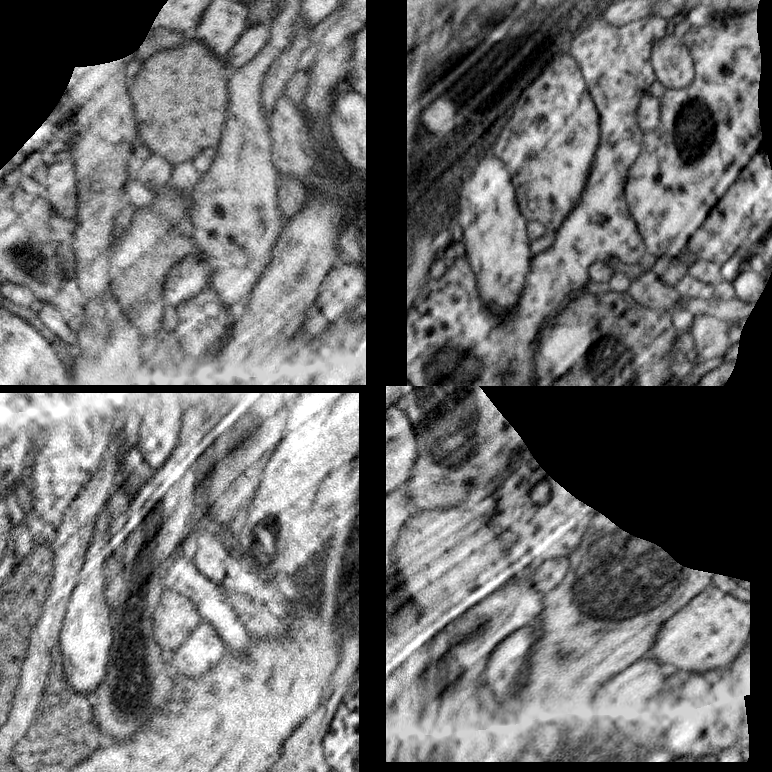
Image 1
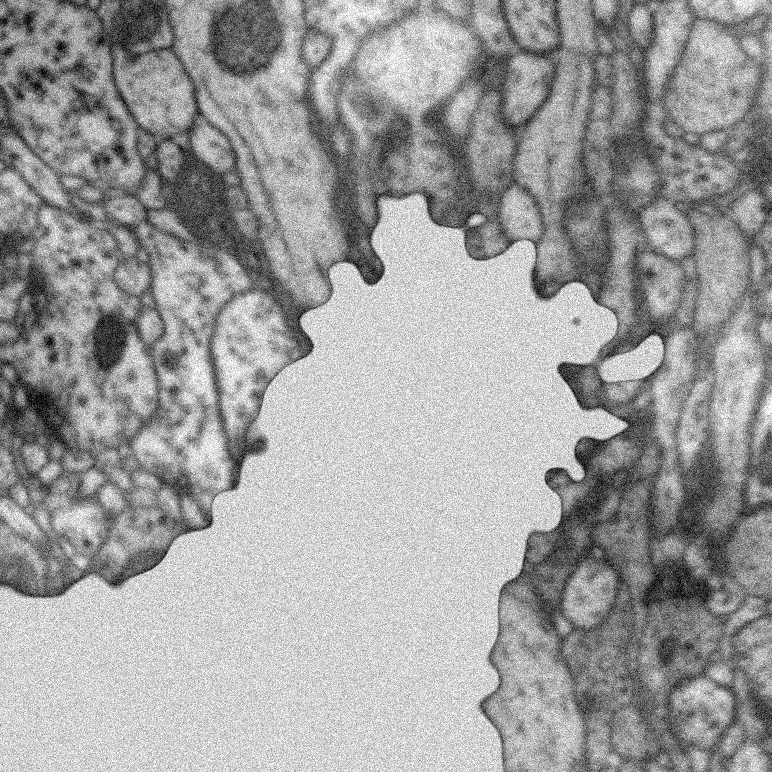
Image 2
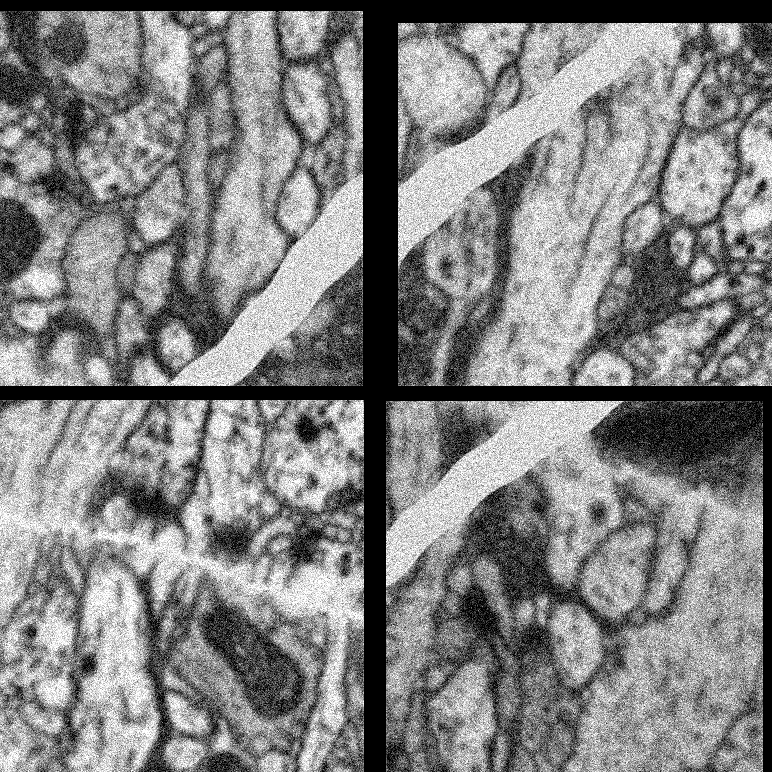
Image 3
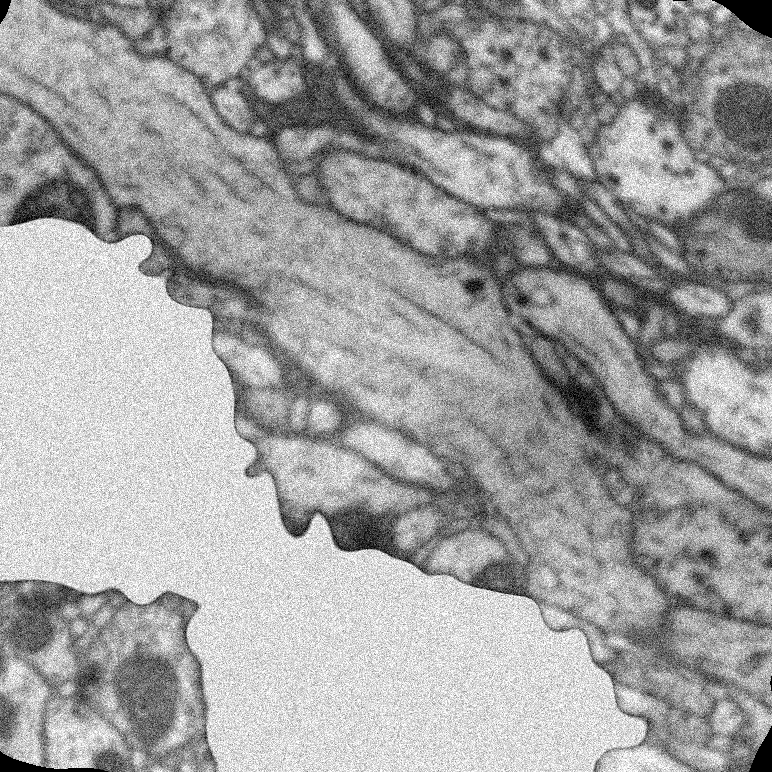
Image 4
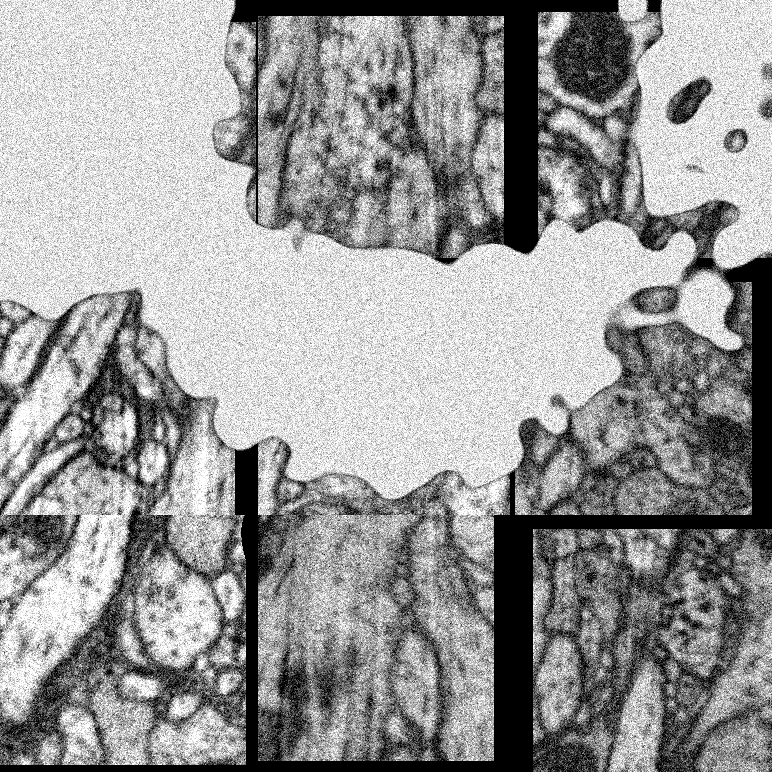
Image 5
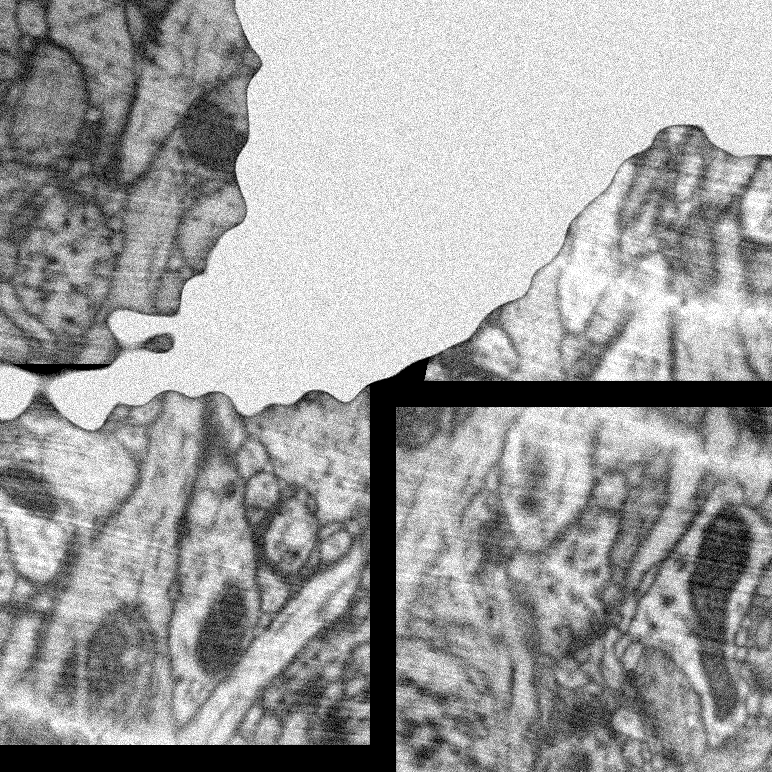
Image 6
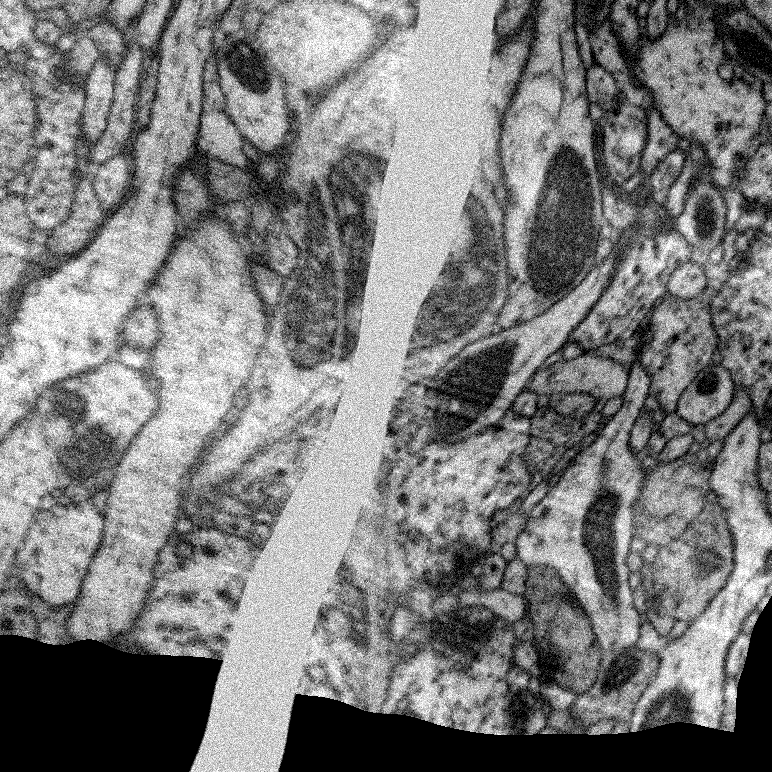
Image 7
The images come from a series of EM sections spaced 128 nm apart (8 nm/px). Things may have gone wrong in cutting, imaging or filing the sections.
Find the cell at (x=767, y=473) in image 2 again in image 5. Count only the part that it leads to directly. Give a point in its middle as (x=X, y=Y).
(x=182, y=616)

